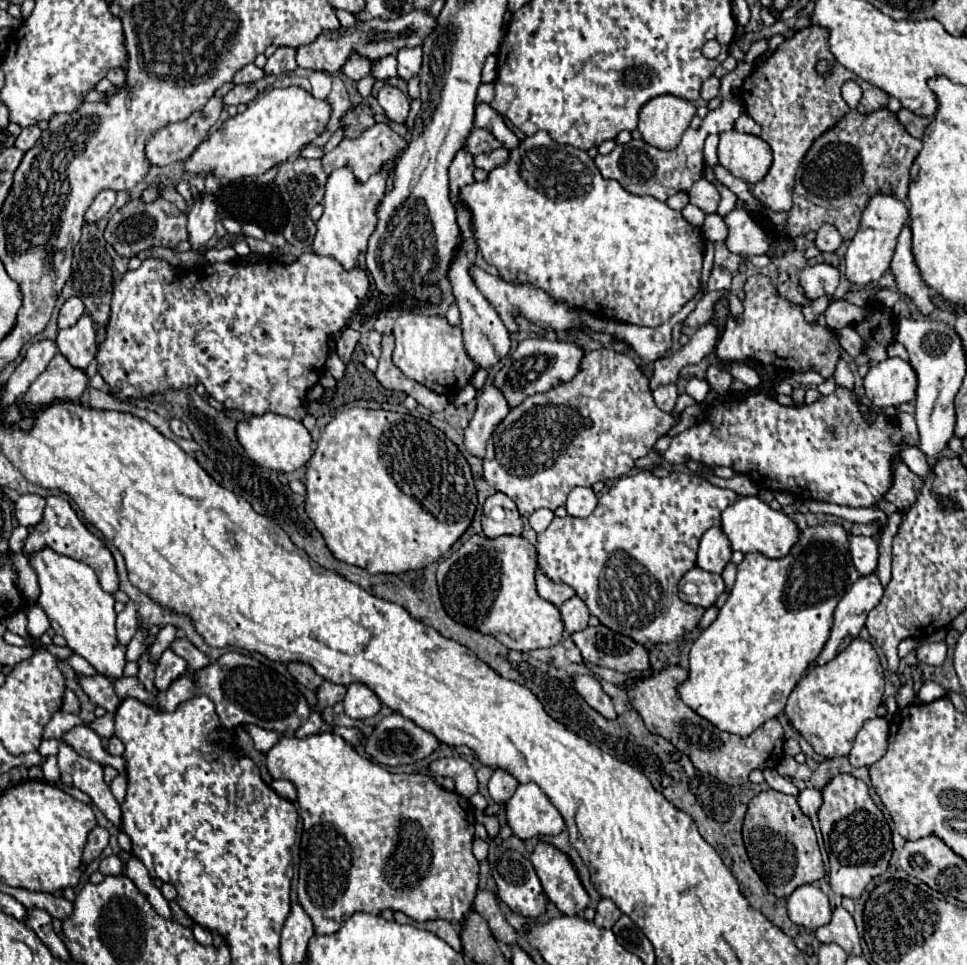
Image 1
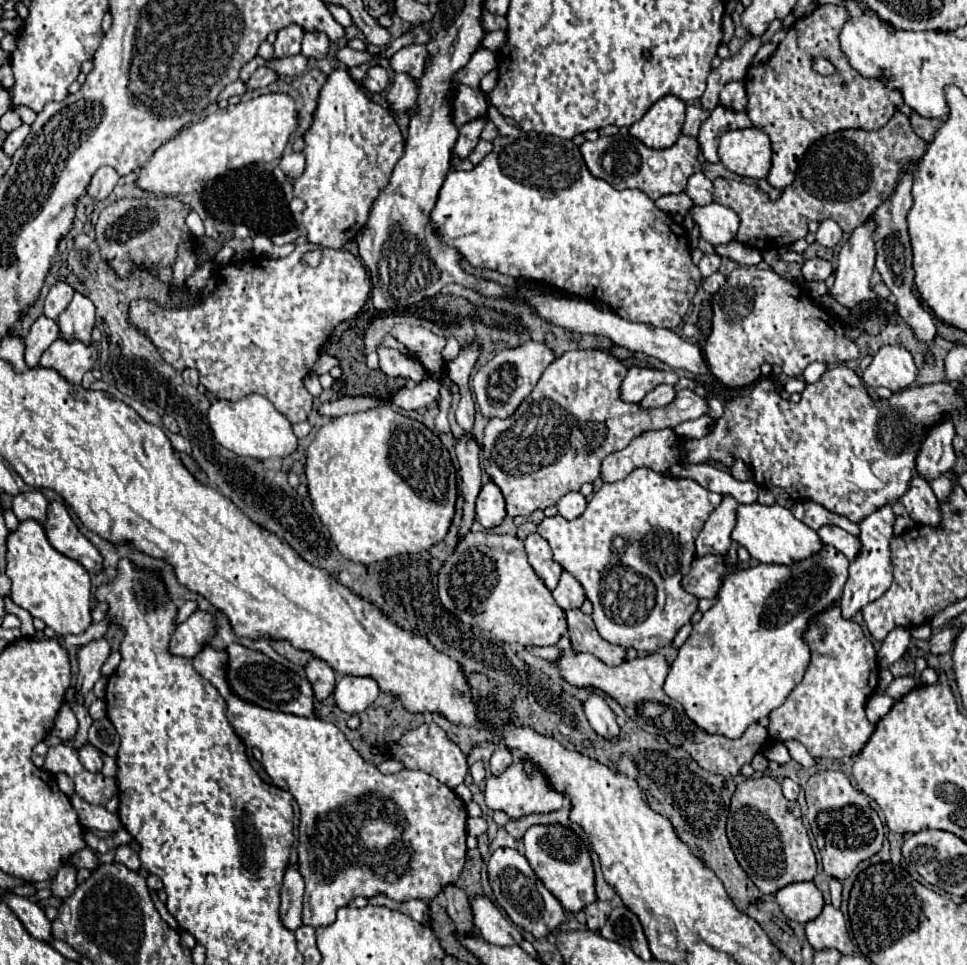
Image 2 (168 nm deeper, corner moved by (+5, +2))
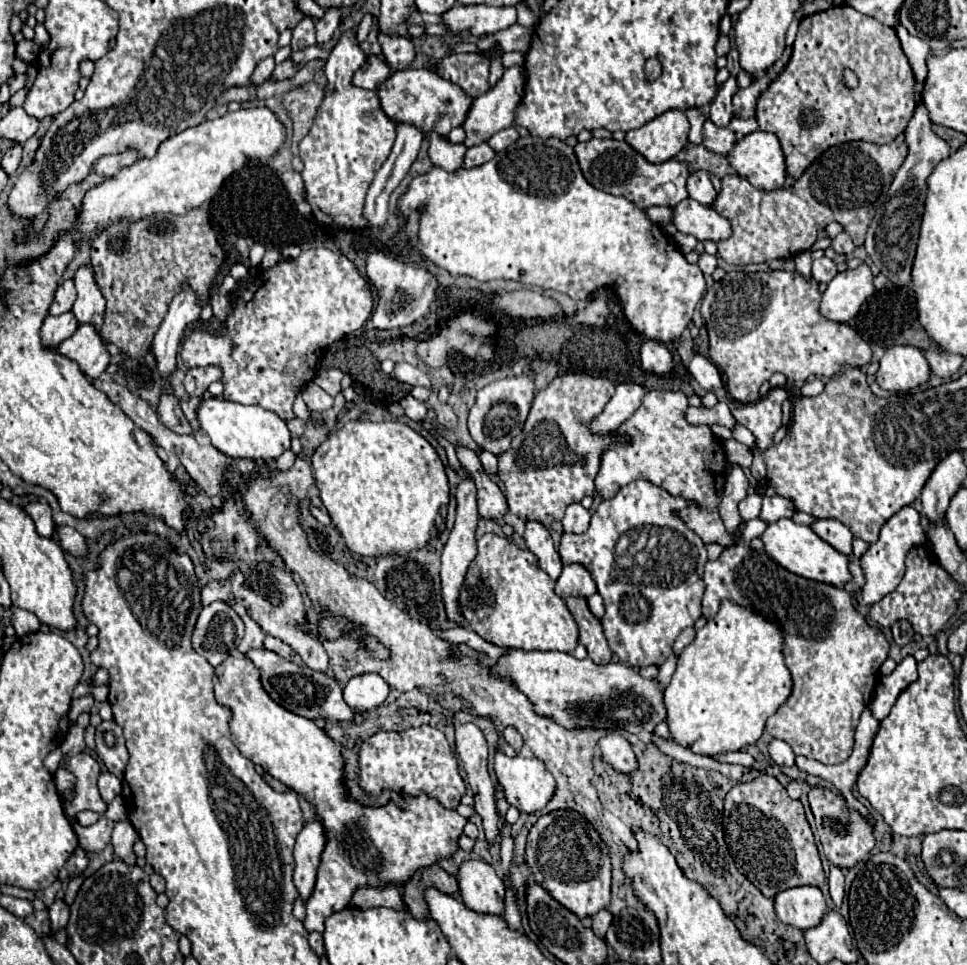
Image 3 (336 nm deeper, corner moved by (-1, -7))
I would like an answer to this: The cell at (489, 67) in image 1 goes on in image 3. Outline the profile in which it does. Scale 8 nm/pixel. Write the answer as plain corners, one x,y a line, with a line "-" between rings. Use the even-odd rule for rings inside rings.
448,54
438,62
438,74
454,84
458,84
468,96
478,98
480,94
488,92
488,70
490,70
490,60
480,56
480,54

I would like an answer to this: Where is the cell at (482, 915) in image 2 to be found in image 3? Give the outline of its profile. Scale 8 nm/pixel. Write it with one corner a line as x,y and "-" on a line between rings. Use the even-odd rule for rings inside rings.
468,860
458,872
460,898
478,914
504,916
504,882
496,870
482,860

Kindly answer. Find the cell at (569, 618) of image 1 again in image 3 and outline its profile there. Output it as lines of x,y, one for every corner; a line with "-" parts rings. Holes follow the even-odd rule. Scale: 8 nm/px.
570,564
562,568
560,578
556,580
556,594
560,598
570,598
570,596
580,596
580,598
590,598
596,592
594,580
586,568
580,564

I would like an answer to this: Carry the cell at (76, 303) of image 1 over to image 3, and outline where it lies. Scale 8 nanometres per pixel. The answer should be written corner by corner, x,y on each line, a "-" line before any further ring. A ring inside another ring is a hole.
66,280
62,286
58,286
56,294
54,294
54,300
52,300
52,306
50,306
50,314
52,316
60,316
64,312
70,312
72,304
76,300
76,288
74,288
74,282
72,280

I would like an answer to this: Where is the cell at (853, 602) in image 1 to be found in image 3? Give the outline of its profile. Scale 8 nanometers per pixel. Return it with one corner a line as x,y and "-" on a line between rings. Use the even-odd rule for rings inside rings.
906,506
900,512
896,512
882,526
880,538
876,542
872,542
868,546
868,550
860,558
860,566
862,566
862,572
866,576
866,584
862,586
860,594
856,596
858,604
872,606
872,604
880,602
886,594
894,592
896,586
900,584
902,576
904,576
904,558
906,558
906,552
910,548
918,546
918,544
924,544
924,542
926,542
926,534
924,534
924,528
920,526
920,514
912,506

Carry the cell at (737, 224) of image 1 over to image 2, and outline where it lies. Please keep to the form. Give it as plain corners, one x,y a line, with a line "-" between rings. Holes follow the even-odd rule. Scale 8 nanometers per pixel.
718,203
710,205
694,205
690,211
692,221
698,225
700,235
712,245
726,245
734,239
740,219
730,207
722,207

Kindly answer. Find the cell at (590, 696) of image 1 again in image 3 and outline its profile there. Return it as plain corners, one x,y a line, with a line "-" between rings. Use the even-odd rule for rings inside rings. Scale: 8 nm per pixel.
610,732
608,736
600,738
598,746
600,746
602,758
618,772
634,772
634,768
638,766
630,742
618,732

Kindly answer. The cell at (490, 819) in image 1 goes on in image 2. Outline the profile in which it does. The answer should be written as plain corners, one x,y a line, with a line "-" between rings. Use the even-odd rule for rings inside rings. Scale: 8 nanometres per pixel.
468,817
468,821
466,821
466,831
468,831
468,835
478,837
478,835
486,833
486,821
484,821
482,817

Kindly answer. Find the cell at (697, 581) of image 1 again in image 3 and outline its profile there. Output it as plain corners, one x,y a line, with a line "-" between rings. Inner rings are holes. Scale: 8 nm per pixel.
744,542
726,548
718,560
706,562
704,584
706,590
702,600
702,614
706,618
714,618
720,600
728,598
744,608
758,610
764,616
782,622
786,636
786,664
794,678
794,692
766,722
766,730
772,734
772,738
784,740
796,754
820,760
822,764
844,762
854,750
858,716
870,704
874,688
880,680
880,664
888,658
888,642
884,634
866,624
866,618
856,610
852,596
842,588
806,580
792,572
786,572
784,568
778,568
778,564
774,564
766,556
766,552
756,552

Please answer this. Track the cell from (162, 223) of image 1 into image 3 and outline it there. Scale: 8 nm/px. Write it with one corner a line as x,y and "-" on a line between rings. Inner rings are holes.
192,208
182,216
152,214
140,220
122,218
120,222
106,226
94,238
90,256
96,284
106,298
106,316
100,328
100,336
122,348
124,354
140,358
148,352
148,346
158,330
158,324
162,322
162,316
166,316
166,308
174,292
178,292
178,284
182,284
182,280
190,280
190,284
194,284
194,288
198,288
198,292
204,294
202,304
206,302
208,288
214,282
214,276
224,260
224,250
220,248
216,234
210,228
208,212
204,208

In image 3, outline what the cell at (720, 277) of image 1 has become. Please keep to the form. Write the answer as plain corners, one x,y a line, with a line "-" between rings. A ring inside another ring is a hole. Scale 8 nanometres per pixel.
702,254
700,256
700,260
698,260
698,266
700,266
700,270
704,272
704,274
714,274
714,270
716,270
716,256
710,256
710,254

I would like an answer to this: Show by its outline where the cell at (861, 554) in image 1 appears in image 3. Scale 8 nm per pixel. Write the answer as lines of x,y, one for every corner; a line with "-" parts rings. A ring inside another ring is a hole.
818,520
818,522
812,524
812,530
824,542
828,542
832,548
836,548
838,552
842,552
846,556
852,554
852,538
854,536
844,524
836,522
836,520

